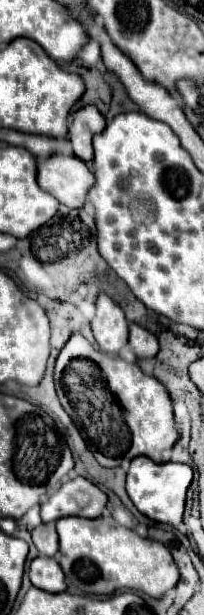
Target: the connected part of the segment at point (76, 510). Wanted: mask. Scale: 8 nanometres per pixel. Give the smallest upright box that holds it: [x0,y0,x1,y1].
[41,477,107,523]

